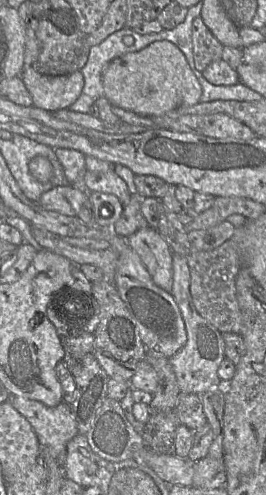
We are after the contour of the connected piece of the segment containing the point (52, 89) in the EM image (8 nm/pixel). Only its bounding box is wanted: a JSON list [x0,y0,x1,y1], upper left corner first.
[20,66,84,112]

